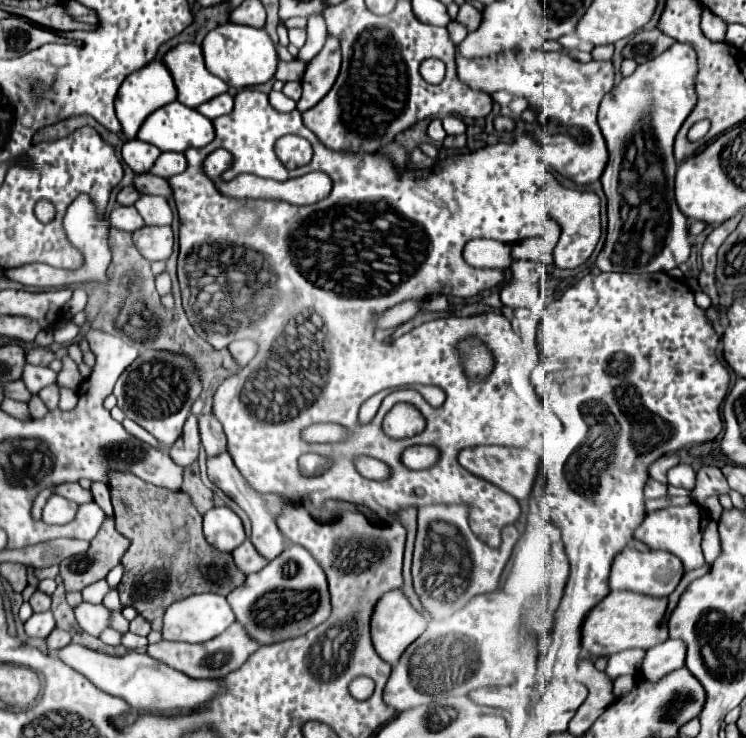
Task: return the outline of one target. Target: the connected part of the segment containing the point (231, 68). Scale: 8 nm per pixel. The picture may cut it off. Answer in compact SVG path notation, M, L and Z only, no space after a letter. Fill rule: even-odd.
M226 22L210 30L202 42L202 52L204 52L206 68L232 88L246 88L246 86L258 86L268 82L274 76L278 64L276 46L270 42L266 30L240 26L232 22Z

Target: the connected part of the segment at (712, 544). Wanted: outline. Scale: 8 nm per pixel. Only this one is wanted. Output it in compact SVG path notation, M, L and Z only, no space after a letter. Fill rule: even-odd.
M710 520L708 528L704 530L704 538L702 538L702 552L706 558L706 564L712 566L712 562L720 556L720 536L718 536L718 526L716 522Z

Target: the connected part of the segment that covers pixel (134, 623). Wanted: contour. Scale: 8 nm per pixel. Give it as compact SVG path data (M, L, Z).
M136 616L134 620L130 620L130 632L138 634L138 636L148 636L148 632L150 632L150 624L148 624L142 616Z

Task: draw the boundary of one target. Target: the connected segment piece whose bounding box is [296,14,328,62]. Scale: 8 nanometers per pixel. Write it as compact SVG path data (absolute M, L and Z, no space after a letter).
M314 14L314 16L308 16L308 40L306 44L298 50L298 60L302 62L308 62L312 60L324 46L324 40L326 40L326 24L324 24L324 18L320 14Z

